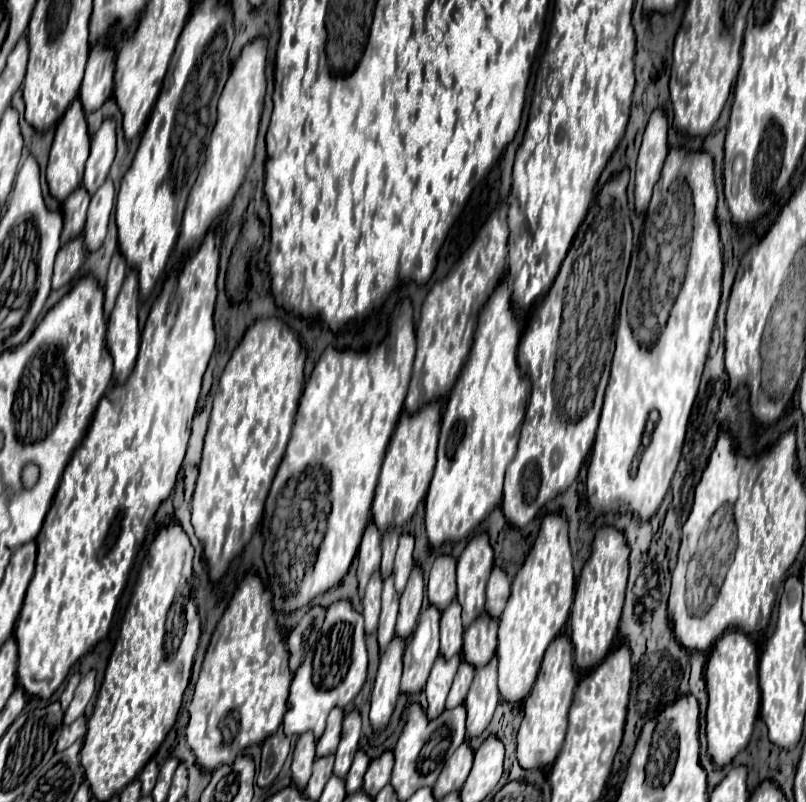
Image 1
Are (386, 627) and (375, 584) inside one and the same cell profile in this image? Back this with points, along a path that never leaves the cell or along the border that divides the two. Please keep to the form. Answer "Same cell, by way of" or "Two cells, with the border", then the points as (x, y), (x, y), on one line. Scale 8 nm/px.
Two cells, with the border (377, 633), (379, 617), (381, 614), (381, 595), (383, 590), (383, 580)

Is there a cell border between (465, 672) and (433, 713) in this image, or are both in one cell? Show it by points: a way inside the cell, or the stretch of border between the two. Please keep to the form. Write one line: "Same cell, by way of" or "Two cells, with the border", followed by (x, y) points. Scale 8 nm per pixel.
Two cells, with the border (447, 711), (445, 709), (447, 697), (450, 693), (453, 681), (455, 680), (458, 668), (460, 667), (460, 664), (463, 661)

